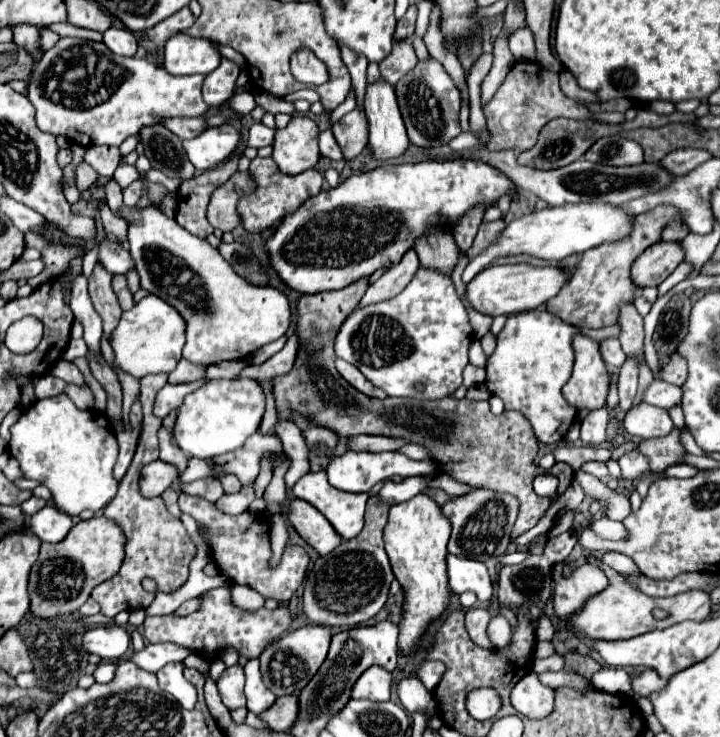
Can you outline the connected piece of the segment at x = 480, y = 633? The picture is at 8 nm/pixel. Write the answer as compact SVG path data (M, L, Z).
M469 609L465 613L465 627L469 631L469 637L483 649L495 649L493 643L489 641L489 635L487 635L487 625L491 621L491 615L487 609Z

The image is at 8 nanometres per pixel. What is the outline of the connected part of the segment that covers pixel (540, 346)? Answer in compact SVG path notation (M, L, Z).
M531 309L511 315L497 335L497 349L487 361L487 389L503 399L505 409L519 411L531 423L539 443L559 443L575 421L575 409L567 405L561 387L569 379L573 367L573 337L577 327L563 323L545 309Z

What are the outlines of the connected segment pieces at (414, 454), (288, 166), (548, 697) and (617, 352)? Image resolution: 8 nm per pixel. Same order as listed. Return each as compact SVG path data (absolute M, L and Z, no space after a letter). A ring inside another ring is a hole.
M409 443L401 449L401 453L405 453L407 457L411 459L429 459L429 449L423 449L421 445L415 445L415 443Z
M295 115L285 129L275 131L273 161L285 175L297 175L315 167L321 153L317 147L317 125L309 117Z
M529 671L511 691L511 705L529 719L543 719L554 708L555 691L539 681L537 673Z
M605 339L599 343L601 347L601 355L603 355L603 361L611 367L621 367L625 363L625 353L621 349L621 343L617 339Z

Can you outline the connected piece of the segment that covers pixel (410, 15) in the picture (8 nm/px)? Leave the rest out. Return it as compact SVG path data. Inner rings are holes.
M409 5L405 17L397 23L397 29L395 29L395 39L407 39L413 35L415 31L415 19L417 19L417 5Z

